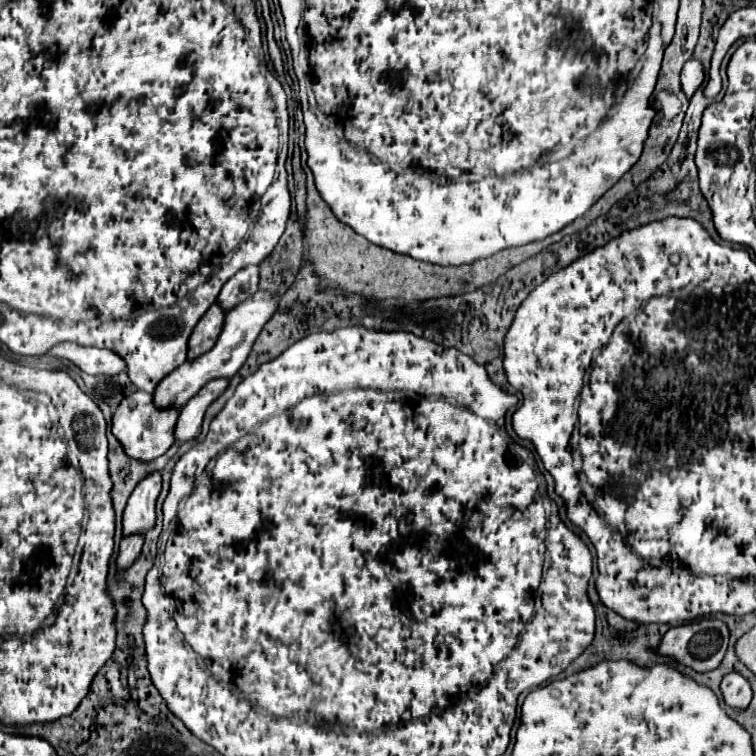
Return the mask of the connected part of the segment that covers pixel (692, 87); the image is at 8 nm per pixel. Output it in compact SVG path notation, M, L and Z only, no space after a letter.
M692 57L684 67L682 67L682 89L688 97L692 97L692 93L704 83L704 65L700 63L700 59Z

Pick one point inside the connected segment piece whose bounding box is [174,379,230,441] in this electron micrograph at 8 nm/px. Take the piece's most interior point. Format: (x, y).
(188, 426)

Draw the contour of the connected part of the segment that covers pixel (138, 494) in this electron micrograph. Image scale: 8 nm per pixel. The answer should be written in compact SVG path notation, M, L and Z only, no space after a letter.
M158 471L146 475L136 485L124 509L124 535L146 533L148 529L154 527L156 521L154 507L160 495L160 487L162 487L162 475Z

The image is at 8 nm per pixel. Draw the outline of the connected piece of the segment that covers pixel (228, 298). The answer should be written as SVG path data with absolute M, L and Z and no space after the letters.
M252 265L252 267L244 267L244 271L238 271L220 291L218 303L224 309L232 309L238 303L242 303L244 299L248 299L250 295L254 295L258 291L258 283L260 283L260 265Z

